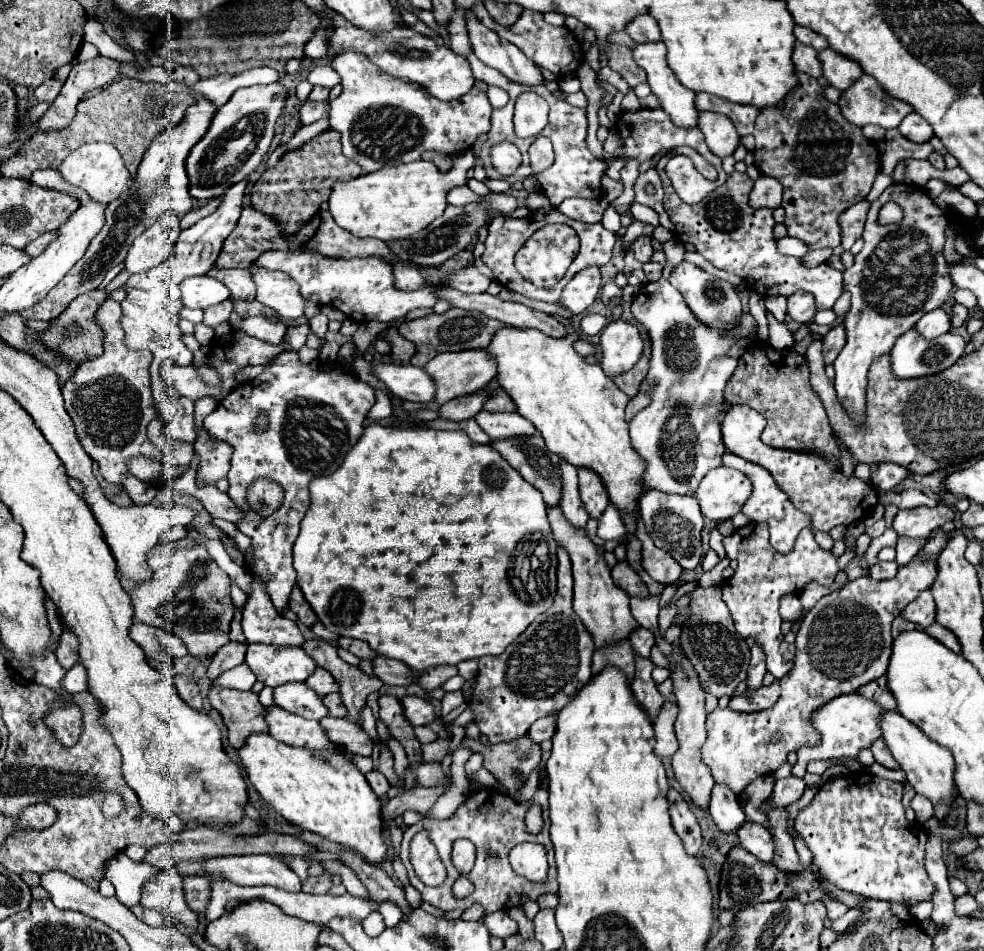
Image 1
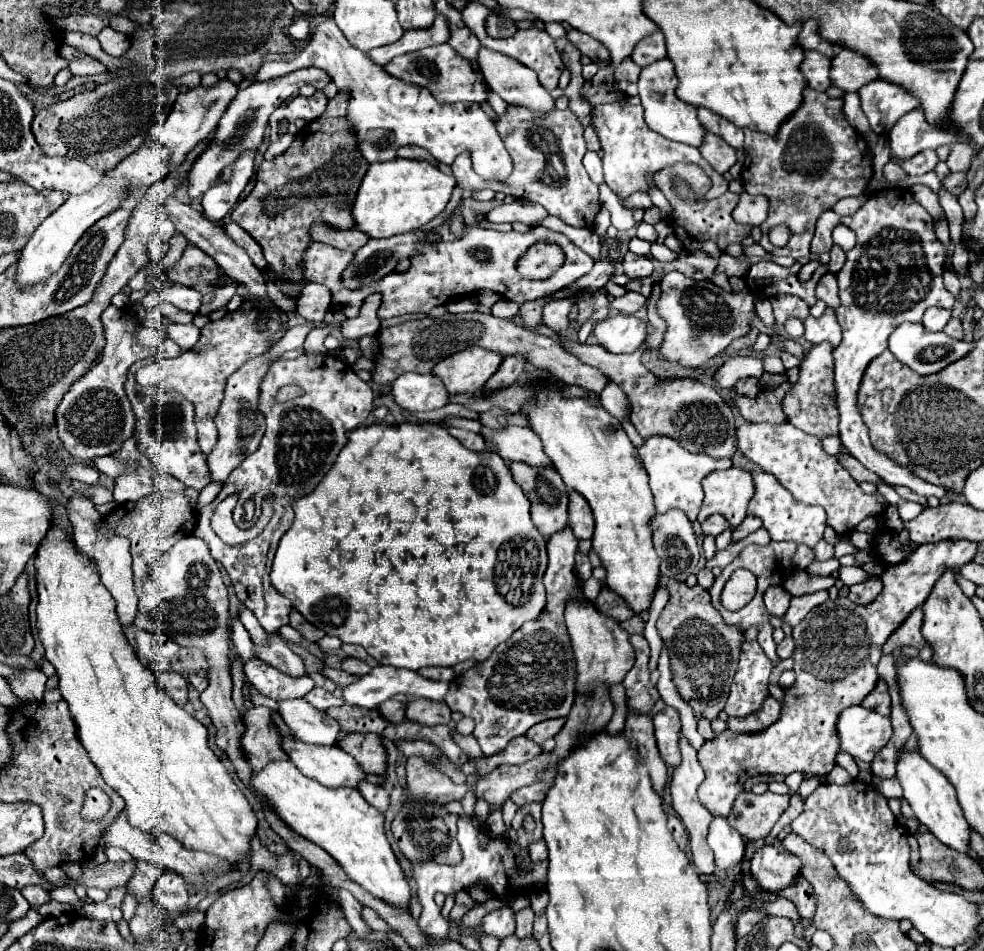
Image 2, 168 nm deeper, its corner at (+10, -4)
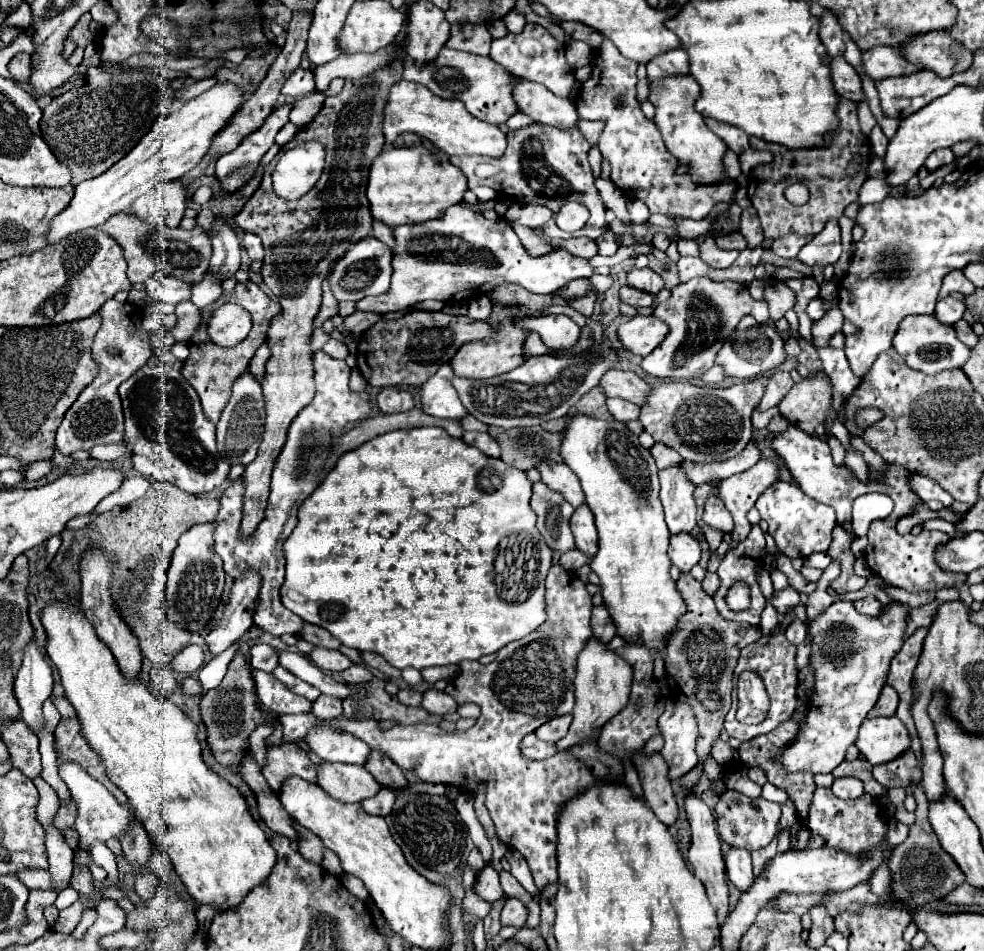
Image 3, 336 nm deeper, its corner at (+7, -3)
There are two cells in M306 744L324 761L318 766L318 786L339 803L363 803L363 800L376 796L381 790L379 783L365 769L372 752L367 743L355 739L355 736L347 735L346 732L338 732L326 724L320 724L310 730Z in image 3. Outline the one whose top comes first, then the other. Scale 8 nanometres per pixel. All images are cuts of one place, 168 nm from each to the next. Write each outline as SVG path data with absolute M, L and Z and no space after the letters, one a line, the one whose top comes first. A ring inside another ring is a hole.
M326 724L314 726L307 736L306 744L324 762L360 767L365 767L372 752L367 743L346 732L335 731Z
M324 762L318 766L318 786L339 803L363 803L381 790L365 767Z

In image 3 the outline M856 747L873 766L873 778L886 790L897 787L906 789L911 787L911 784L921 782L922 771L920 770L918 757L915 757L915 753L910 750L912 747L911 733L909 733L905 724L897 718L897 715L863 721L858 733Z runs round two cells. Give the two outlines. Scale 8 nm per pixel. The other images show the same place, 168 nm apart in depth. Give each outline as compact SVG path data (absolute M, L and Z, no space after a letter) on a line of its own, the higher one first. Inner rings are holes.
M897 715L871 718L863 721L856 747L872 766L878 766L890 763L910 750L912 736Z
M907 750L890 763L873 766L872 773L876 782L886 790L897 787L906 789L911 787L911 784L918 784L922 780L920 763L912 750Z

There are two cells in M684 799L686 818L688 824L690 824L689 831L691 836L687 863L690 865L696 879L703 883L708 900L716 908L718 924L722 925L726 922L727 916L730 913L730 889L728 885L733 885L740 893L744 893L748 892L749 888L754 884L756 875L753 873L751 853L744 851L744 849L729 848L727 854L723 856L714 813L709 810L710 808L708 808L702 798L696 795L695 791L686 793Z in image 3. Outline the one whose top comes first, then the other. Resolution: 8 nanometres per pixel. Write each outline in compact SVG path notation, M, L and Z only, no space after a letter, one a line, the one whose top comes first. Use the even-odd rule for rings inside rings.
M695 791L686 793L684 799L686 818L688 824L690 824L689 831L691 836L687 863L690 865L691 871L696 876L696 879L699 879L703 883L708 900L716 908L718 924L722 925L726 922L727 916L730 913L730 889L728 887L728 877L726 877L724 856L721 853L722 846L719 833L717 832L716 817L714 817L714 813L709 810L710 808L708 808L702 798L696 795Z
M729 848L724 861L729 884L740 893L748 892L756 878L753 873L751 853L744 849Z

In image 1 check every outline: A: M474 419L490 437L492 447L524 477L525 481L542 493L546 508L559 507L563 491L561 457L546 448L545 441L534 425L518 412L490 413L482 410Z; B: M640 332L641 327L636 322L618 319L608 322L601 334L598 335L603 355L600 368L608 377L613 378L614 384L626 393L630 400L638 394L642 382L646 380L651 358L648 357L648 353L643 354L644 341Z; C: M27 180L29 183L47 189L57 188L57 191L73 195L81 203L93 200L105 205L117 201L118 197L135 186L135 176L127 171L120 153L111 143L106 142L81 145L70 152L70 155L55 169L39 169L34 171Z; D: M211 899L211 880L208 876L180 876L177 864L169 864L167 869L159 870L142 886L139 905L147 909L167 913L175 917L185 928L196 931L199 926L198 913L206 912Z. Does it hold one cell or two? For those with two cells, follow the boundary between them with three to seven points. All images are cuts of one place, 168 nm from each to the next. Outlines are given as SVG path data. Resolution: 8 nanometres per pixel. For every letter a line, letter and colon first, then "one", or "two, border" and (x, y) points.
A: two, border (538, 435), (516, 436), (491, 442)
B: two, border (642, 353), (637, 362), (628, 371), (613, 378)
C: two, border (54, 170), (65, 181), (81, 188), (91, 199)
D: two, border (183, 877), (183, 899), (197, 914)

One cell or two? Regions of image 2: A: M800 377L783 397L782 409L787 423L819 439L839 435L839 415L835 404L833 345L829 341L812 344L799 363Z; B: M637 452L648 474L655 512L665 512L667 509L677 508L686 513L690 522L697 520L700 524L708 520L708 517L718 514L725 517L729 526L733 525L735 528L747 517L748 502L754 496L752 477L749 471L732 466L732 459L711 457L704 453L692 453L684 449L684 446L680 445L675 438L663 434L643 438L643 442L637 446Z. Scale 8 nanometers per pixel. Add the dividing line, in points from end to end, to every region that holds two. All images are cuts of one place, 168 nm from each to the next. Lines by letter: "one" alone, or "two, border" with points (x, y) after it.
A: one
B: two, border (733, 466), (712, 471), (700, 482), (703, 496), (696, 515), (697, 519)

